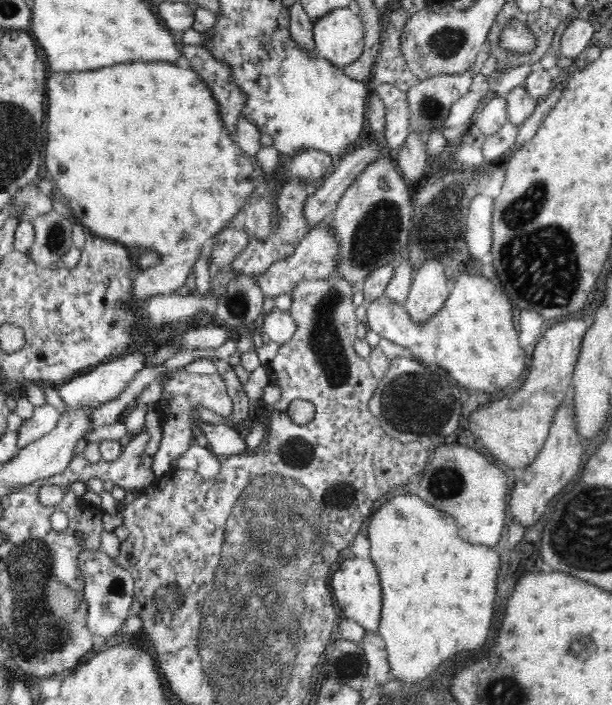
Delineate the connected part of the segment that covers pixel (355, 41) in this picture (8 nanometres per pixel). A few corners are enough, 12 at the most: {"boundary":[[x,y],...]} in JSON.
{"boundary":[[353,6],[312,25],[314,48],[339,68],[358,60],[364,30]]}

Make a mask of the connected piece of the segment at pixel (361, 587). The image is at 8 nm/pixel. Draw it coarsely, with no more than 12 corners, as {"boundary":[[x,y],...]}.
{"boundary":[[346,558],[330,580],[345,617],[376,631],[382,587],[371,558]]}

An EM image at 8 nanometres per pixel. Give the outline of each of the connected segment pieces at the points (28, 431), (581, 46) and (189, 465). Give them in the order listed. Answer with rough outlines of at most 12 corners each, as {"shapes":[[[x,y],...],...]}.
{"shapes":[[[34,406],[18,430],[17,452],[49,433],[60,410]],[[573,16],[560,38],[564,57],[580,60],[594,35],[592,22]],[[191,442],[172,462],[209,479],[219,461],[204,442]]]}

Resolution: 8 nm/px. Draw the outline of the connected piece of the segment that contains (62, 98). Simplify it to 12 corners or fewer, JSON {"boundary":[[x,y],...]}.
{"boundary":[[185,63],[46,78],[44,162],[172,296],[264,175]]}

